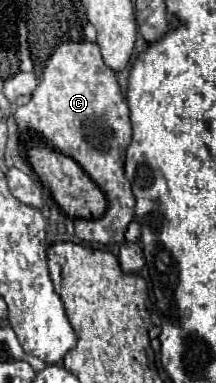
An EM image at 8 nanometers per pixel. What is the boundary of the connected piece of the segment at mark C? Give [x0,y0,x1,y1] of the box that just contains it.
[16,43,134,243]

